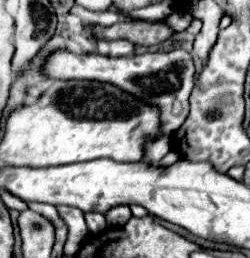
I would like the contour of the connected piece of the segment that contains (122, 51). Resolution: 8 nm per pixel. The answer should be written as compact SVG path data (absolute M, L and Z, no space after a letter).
M98 39L98 51L104 56L130 56L134 51L134 45L130 41L124 39L116 39L116 41L108 41L108 39Z

